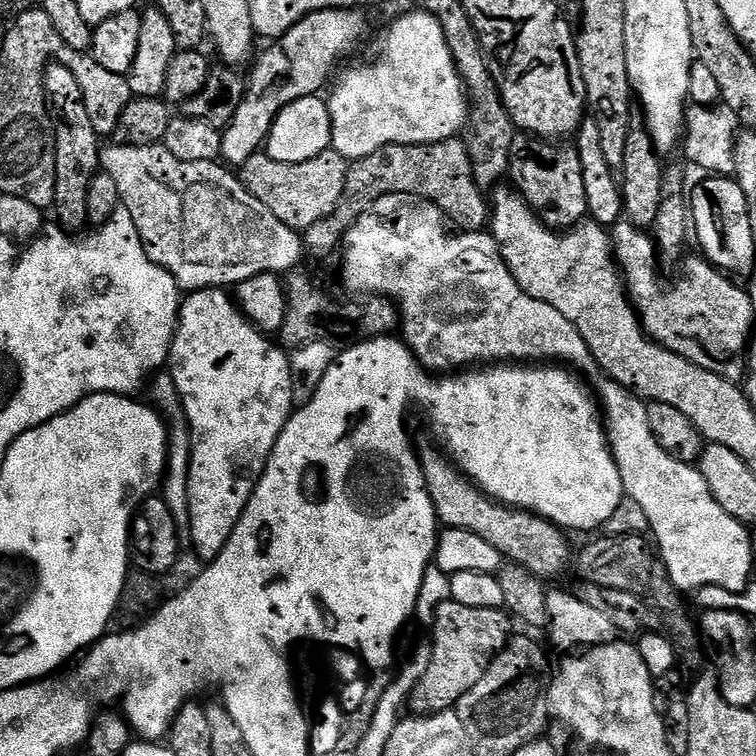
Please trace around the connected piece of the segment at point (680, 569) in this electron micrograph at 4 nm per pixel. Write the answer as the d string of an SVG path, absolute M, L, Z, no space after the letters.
M604 378L598 392L598 404L602 409L602 423L608 437L608 447L620 471L627 499L638 502L648 519L651 535L656 535L655 547L658 556L664 559L668 567L667 579L681 594L695 594L702 587L722 587L724 590L742 592L753 583L752 576L752 540L749 529L739 524L714 498L706 478L700 473L699 467L687 464L687 459L667 452L658 442L652 429L652 414L649 405L637 396L630 388L617 384L611 378Z

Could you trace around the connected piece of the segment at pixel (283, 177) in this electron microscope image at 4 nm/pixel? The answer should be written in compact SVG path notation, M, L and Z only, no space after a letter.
M335 150L318 154L310 162L278 162L266 154L251 156L246 163L239 165L238 175L258 202L262 202L286 226L297 230L307 230L322 218L334 214L346 190L349 161Z

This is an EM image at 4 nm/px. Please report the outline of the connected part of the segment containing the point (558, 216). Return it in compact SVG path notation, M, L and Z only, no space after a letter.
M516 134L510 140L513 161L524 160L515 165L516 184L525 202L531 206L536 217L547 228L567 230L589 219L586 206L586 178L579 151L568 142L553 142L531 134Z

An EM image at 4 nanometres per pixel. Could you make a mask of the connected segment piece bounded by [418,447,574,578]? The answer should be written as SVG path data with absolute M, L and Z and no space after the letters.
M421 447L418 455L428 493L436 507L436 519L445 529L457 528L484 538L501 552L505 561L541 578L556 576L567 564L569 567L574 552L568 549L568 540L564 537L567 535L561 529L533 512L522 512L493 500L480 491L439 447L436 448Z

